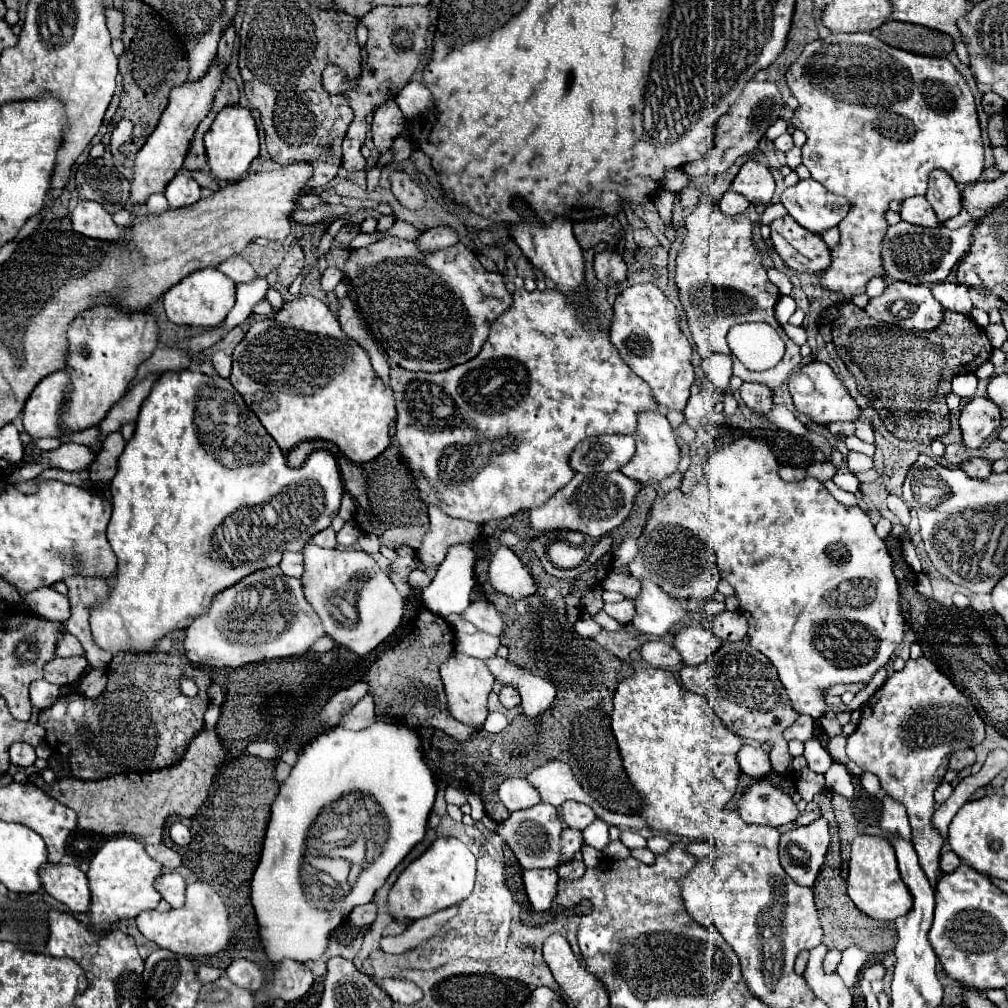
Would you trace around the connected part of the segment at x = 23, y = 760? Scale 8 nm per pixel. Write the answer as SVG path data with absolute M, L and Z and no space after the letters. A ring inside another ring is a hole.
M15 742L11 748L9 748L9 756L11 756L11 762L17 764L17 766L31 766L37 756L35 756L35 748L25 744L25 742Z

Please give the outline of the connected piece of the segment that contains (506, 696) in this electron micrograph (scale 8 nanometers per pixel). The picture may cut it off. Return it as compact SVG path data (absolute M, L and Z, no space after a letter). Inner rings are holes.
M503 686L503 688L501 688L501 692L499 692L499 700L501 700L501 704L503 704L505 708L513 708L513 706L517 706L517 704L521 702L517 690L511 688L511 686Z

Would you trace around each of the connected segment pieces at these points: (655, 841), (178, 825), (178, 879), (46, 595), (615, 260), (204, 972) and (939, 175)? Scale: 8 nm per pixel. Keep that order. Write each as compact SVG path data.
M655 836L655 838L649 838L647 840L647 848L657 856L657 854L665 854L667 850L669 850L669 846L671 846L671 842L667 840L667 838L663 838L663 836Z
M175 822L171 828L169 828L169 836L175 844L179 846L187 846L189 840L191 840L191 834L189 834L189 826L185 826L183 822Z
M165 872L155 880L155 888L161 892L163 900L171 904L171 908L179 908L185 902L185 880L177 872Z
M39 588L23 596L23 602L41 618L65 622L69 618L69 600L53 588Z
M607 246L605 250L597 252L593 266L595 266L597 278L607 286L625 280L625 276L627 276L627 262L613 246Z
M199 966L197 968L197 976L201 982L215 982L219 976L223 974L221 968L213 968L213 966Z
M933 170L929 174L927 202L933 206L941 222L961 212L961 192L945 170Z

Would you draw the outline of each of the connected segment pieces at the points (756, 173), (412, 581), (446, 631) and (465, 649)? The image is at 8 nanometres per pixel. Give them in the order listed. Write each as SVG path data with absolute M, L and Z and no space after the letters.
M749 160L741 166L739 174L735 176L731 190L743 194L753 206L767 206L771 202L775 182L767 166L761 162Z
M415 569L408 576L408 584L412 590L422 590L431 583L432 579L423 571Z
M421 610L411 634L405 636L405 640L401 640L395 648L383 652L363 678L369 682L369 692L375 696L377 712L389 714L397 722L407 722L411 726L441 728L445 734L459 742L471 738L471 734L479 728L451 718L439 676L439 666L453 652L453 638L455 636L451 626L441 616L431 614L429 610Z
M487 632L457 634L455 638L455 652L461 652L473 658L489 658L497 652L497 648L499 648L499 638Z

